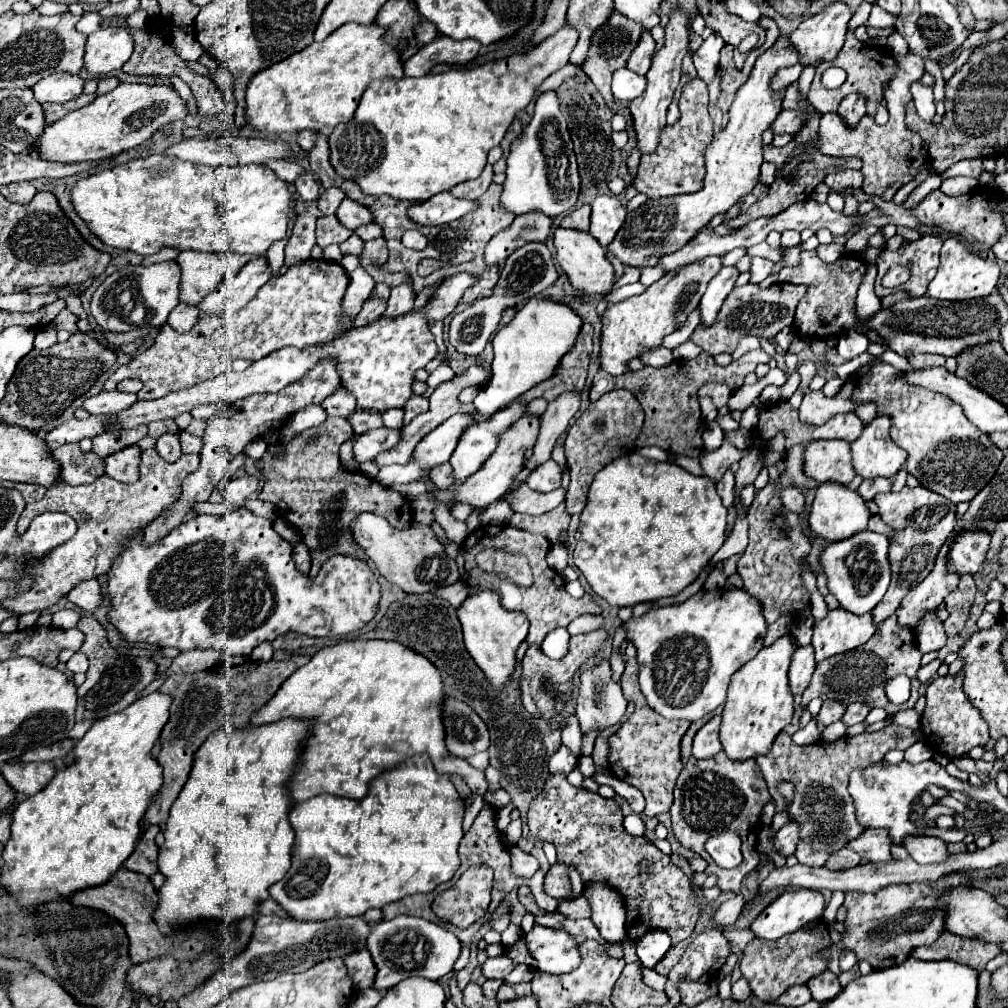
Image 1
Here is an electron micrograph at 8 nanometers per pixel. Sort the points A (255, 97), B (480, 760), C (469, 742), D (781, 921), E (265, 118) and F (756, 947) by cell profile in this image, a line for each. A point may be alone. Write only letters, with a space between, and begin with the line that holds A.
A E
B
C
D
F

